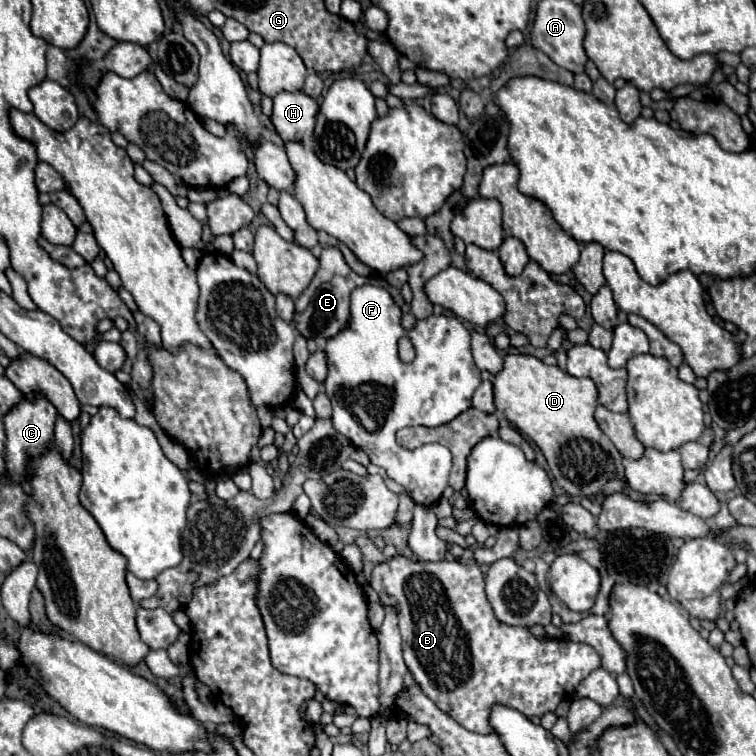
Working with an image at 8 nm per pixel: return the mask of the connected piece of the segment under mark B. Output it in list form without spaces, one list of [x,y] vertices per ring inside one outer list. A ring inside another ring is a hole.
[[[395,556],[379,566],[373,568],[373,574],[371,574],[371,582],[369,582],[381,596],[381,602],[383,604],[391,604],[397,614],[399,614],[399,628],[401,628],[401,636],[403,636],[403,658],[405,658],[405,664],[407,668],[413,672],[419,688],[435,702],[435,706],[443,712],[447,712],[455,722],[459,722],[463,728],[471,730],[471,732],[479,732],[479,734],[489,734],[489,708],[493,704],[505,704],[509,708],[515,708],[519,712],[523,712],[525,716],[533,718],[541,718],[545,712],[555,712],[557,704],[565,698],[569,698],[577,684],[589,676],[593,670],[597,670],[601,666],[601,660],[597,656],[597,652],[593,648],[589,648],[587,644],[577,644],[577,642],[571,642],[571,640],[555,640],[555,638],[535,638],[529,628],[513,628],[511,624],[501,624],[495,616],[493,616],[493,608],[485,596],[485,580],[483,580],[483,574],[479,570],[479,566],[475,562],[469,562],[469,564],[463,564],[463,562],[447,562],[447,560],[441,560],[441,562],[413,562],[405,556]]]

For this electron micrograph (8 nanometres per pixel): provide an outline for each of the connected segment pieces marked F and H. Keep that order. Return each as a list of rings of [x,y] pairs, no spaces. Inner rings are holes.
[[[359,286],[351,292],[351,320],[335,338],[327,340],[329,374],[325,380],[325,392],[333,404],[333,426],[345,434],[357,448],[361,448],[369,460],[383,466],[387,474],[399,482],[417,506],[433,506],[443,490],[449,486],[451,452],[441,444],[427,444],[417,450],[405,450],[395,442],[395,434],[405,426],[441,426],[457,418],[471,408],[473,392],[481,384],[479,368],[471,356],[471,332],[455,316],[429,316],[417,320],[415,328],[405,330],[401,326],[401,308],[393,302],[391,294],[379,286]],[[407,336],[415,348],[415,360],[403,364],[397,352],[399,338]]]
[[[279,92],[273,98],[271,122],[283,142],[305,142],[313,138],[317,102],[305,92]]]

